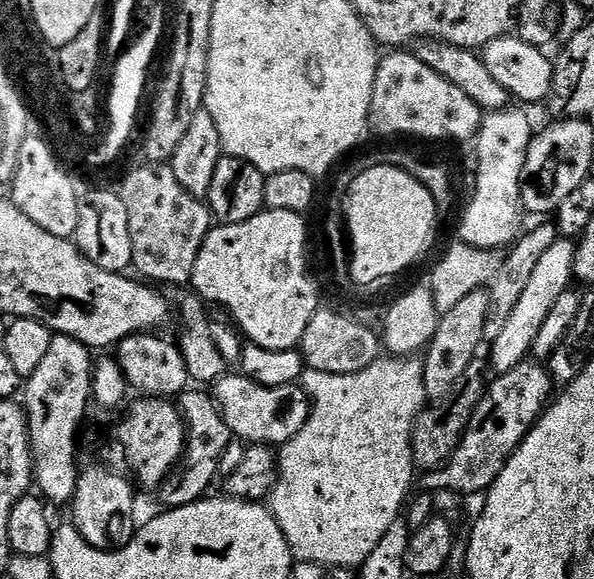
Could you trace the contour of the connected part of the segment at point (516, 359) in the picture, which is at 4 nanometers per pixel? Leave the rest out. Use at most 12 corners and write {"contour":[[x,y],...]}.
{"contour":[[577,246],[540,256],[487,360],[500,374],[526,363],[555,300],[574,283]]}

